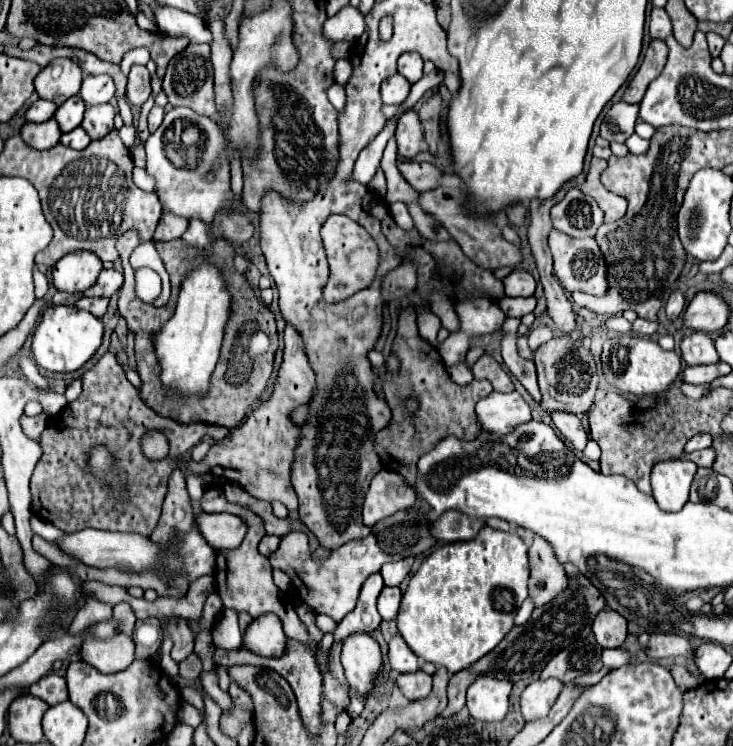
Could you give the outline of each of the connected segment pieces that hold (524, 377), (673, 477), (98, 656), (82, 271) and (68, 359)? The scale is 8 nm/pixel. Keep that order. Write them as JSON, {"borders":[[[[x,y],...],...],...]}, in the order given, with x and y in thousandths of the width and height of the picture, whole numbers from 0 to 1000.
{"borders":[[[[692,428],[686,433],[686,484],[692,489],[692,495],[705,505],[705,511],[722,524],[722,529],[735,540],[738,538],[738,527],[735,527],[735,519],[733,519],[733,503],[730,503],[730,489],[727,484],[722,481],[714,481],[708,479],[705,473],[705,438],[711,436],[711,430],[705,428]]],[[[940,615],[902,618],[888,631],[891,666],[905,685],[926,685],[940,672],[940,653],[951,623]]],[[[171,849],[157,851],[157,857],[124,857],[124,851],[119,851],[119,857],[113,857],[111,881],[138,902],[162,902],[181,889],[184,865]]],[[[102,336],[80,347],[80,353],[75,353],[70,371],[72,371],[72,382],[80,390],[111,393],[132,377],[138,361],[141,361],[138,347],[130,339]]],[[[67,409],[56,420],[56,428],[48,438],[42,454],[42,473],[56,495],[72,500],[97,500],[124,481],[124,476],[138,462],[138,452],[141,452],[141,433],[135,425],[124,422],[121,417],[111,417],[100,409]]]]}

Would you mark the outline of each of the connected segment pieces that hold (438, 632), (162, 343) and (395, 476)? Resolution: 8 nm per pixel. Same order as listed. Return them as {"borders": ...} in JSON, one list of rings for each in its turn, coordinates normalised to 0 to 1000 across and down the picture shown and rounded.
{"borders":[[[[659,706],[643,725],[602,731],[577,752],[572,765],[558,776],[558,787],[550,795],[542,843],[569,881],[602,891],[613,897],[613,902],[623,902],[675,870],[697,846],[700,830],[711,808],[719,803],[719,776],[719,731],[711,725],[711,720],[705,714]]],[[[277,353],[252,371],[239,422],[211,449],[211,471],[222,492],[220,497],[222,516],[239,519],[239,524],[250,529],[282,527],[285,505],[293,497],[299,481],[312,412],[315,412],[315,395],[307,385],[302,363],[293,355]]],[[[520,629],[498,664],[495,674],[495,701],[501,706],[509,706],[525,693],[539,690],[542,685],[561,682],[566,677],[566,658],[563,653],[550,645],[550,639],[542,631],[533,629]]]]}

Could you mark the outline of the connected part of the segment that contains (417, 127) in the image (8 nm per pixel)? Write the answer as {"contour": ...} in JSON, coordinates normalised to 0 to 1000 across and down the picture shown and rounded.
{"contour":[[[553,149],[544,157],[542,165],[542,200],[544,208],[563,213],[574,202],[574,189],[577,189],[577,173],[572,165],[572,154],[566,149]]]}

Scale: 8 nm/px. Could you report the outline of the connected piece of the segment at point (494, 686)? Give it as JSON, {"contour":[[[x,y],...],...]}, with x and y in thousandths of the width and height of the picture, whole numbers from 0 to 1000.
{"contour":[[[653,908],[637,924],[637,950],[645,964],[673,969],[683,966],[694,950],[697,916],[675,908]]]}

